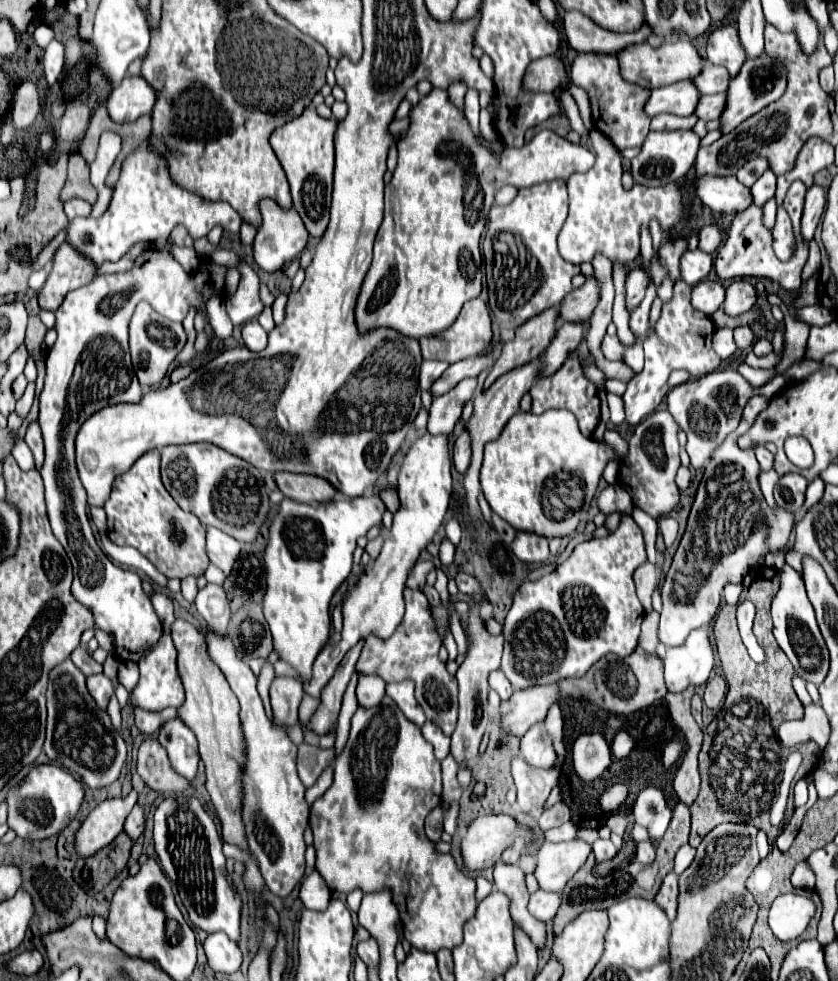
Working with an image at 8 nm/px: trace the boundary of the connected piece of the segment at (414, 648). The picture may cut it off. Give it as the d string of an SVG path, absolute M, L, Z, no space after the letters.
M404 591L404 603L406 603L406 615L398 629L388 639L380 639L376 635L370 635L366 639L366 645L362 649L362 655L358 659L356 669L360 673L372 673L382 677L386 683L404 681L410 679L416 685L416 701L424 709L424 715L428 721L434 721L444 733L452 733L456 727L458 717L458 683L454 675L450 675L444 667L444 663L438 657L438 651L442 647L442 639L438 635L436 623L430 613L430 605L422 591Z

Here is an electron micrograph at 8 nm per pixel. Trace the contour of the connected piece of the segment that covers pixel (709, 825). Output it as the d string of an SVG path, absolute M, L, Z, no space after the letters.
M706 735L704 743L706 747L702 747L700 751L700 775L702 775L702 791L700 797L696 799L696 803L690 807L692 813L692 833L690 833L690 845L698 847L702 837L706 837L714 827L718 827L720 823L726 823L728 813L722 809L722 805L718 803L718 797L714 795L712 787L710 787L710 743L712 743L712 735Z

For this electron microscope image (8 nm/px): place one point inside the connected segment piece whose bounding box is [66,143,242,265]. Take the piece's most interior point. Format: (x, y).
(147, 202)

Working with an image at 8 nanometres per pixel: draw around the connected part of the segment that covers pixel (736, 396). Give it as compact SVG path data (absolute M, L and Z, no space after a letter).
M724 369L724 371L714 371L710 375L698 377L694 381L686 381L678 387L674 387L668 393L668 411L680 425L680 429L688 435L686 443L686 453L690 455L690 465L694 469L702 469L710 455L716 451L718 445L724 443L724 439L738 427L742 409L748 403L750 397L762 395L766 399L772 399L776 393L780 393L784 387L784 377L776 377L764 387L754 389L740 373L734 369Z

